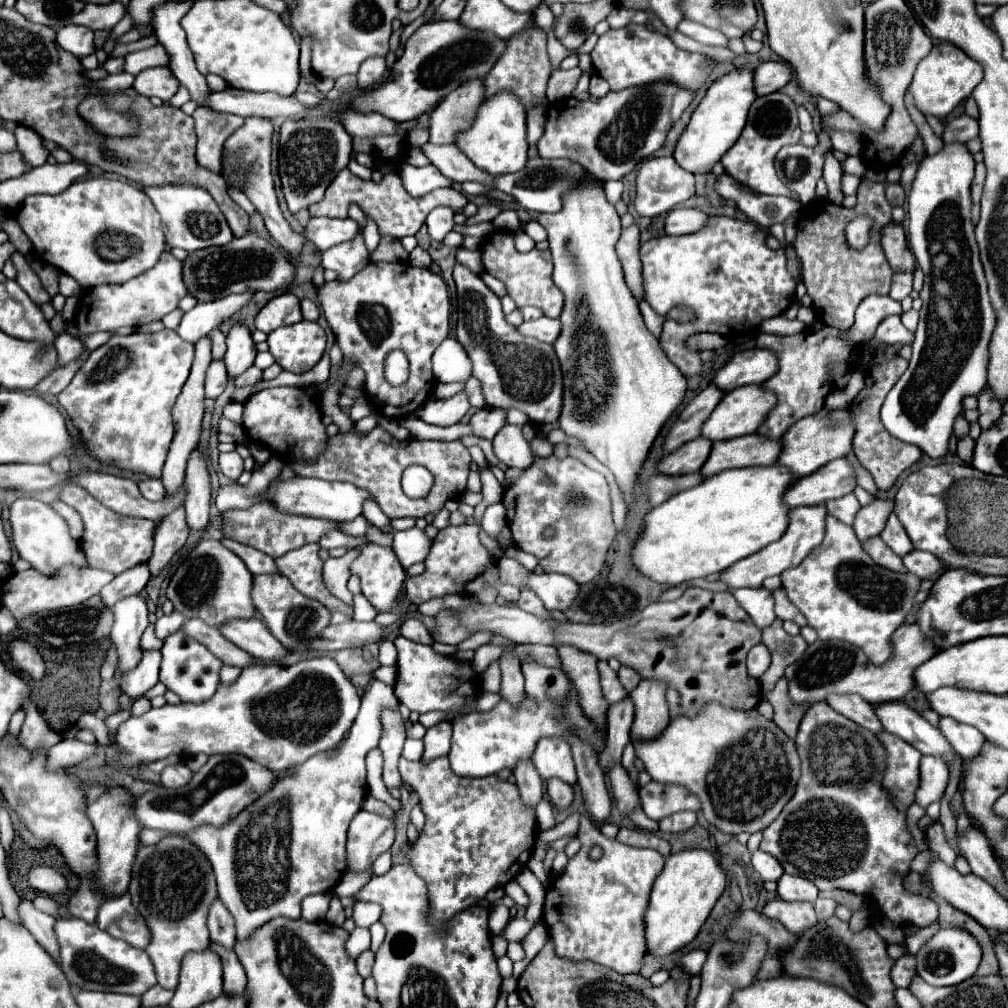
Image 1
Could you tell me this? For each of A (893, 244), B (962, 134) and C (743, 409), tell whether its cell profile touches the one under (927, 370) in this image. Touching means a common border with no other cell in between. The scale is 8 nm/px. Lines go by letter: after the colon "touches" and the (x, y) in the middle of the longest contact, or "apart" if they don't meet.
A: touches (909, 246)
B: touches (955, 141)
C: apart

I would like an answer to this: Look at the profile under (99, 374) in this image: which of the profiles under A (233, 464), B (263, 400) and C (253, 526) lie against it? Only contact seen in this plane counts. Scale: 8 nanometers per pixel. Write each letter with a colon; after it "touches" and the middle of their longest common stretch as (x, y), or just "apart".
A: apart
B: apart
C: apart

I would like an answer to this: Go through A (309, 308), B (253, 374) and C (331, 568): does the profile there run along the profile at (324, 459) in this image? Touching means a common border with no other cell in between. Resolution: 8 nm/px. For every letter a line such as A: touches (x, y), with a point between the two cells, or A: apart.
A: apart
B: apart
C: apart

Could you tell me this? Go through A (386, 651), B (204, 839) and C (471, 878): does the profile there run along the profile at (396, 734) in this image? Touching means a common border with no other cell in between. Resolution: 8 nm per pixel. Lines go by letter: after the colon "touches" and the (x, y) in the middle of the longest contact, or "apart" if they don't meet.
A: apart
B: touches (382, 724)
C: touches (399, 772)

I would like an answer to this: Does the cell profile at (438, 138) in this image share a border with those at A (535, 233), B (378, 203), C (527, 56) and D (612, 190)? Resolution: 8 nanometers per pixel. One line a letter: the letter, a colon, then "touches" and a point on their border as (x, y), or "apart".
A: apart
B: apart
C: touches (484, 87)
D: apart

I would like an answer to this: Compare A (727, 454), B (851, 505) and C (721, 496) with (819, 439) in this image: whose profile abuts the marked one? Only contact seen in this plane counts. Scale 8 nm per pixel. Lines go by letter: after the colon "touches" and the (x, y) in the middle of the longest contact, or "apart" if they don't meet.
A: touches (778, 451)
B: apart
C: touches (786, 470)

